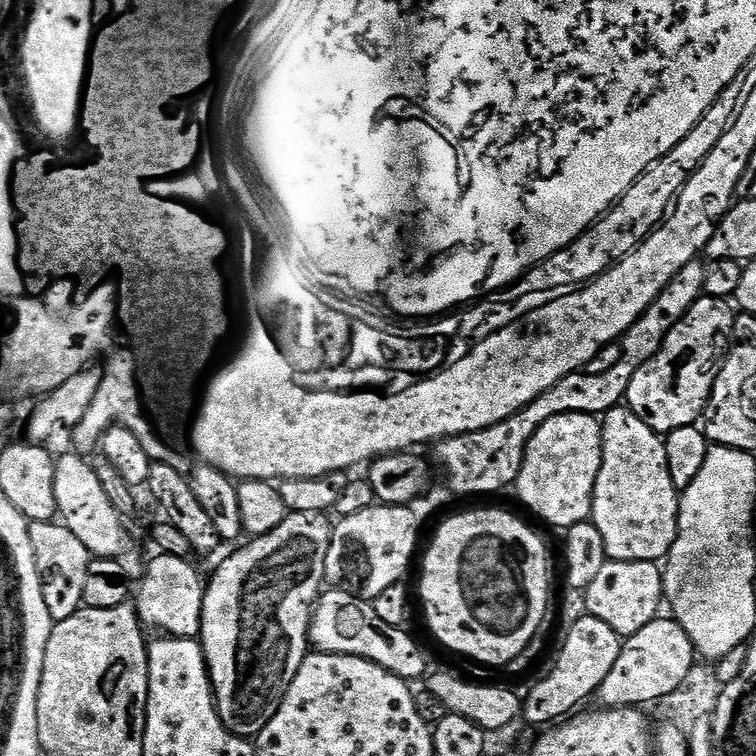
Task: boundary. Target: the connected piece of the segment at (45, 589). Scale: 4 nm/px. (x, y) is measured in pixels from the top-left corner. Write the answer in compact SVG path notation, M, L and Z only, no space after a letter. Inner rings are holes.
M55 519L33 520L29 523L28 529L30 530L30 542L34 542L34 558L42 582L42 598L46 598L46 610L50 610L50 618L54 622L70 618L75 612L80 611L84 603L86 574L94 557L86 550L86 546L82 546L82 541L78 538L78 534L74 534L74 530L70 530L65 524Z

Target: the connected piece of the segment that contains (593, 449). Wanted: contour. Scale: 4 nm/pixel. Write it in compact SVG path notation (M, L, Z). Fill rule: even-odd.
M567 412L561 416L551 416L538 430L532 433L527 446L522 450L518 471L514 481L514 489L520 500L540 520L560 530L567 530L576 523L587 521L592 514L592 491L598 478L601 462L601 421L594 416L581 412Z

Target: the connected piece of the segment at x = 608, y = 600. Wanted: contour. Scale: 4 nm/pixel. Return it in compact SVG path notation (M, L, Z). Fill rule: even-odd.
M605 559L602 570L595 575L588 588L582 592L587 615L602 618L610 630L622 638L638 634L642 626L657 619L660 600L665 599L664 574L661 565L654 560L646 562L626 562L625 560Z

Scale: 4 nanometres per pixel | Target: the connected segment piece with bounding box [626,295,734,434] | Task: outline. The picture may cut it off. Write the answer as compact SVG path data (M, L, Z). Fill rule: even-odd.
M701 295L699 300L690 306L690 310L664 336L658 354L654 354L628 380L626 407L655 432L667 434L682 426L696 424L708 407L708 399L712 393L712 384L716 381L718 365L722 360L722 345L731 337L734 312L728 309L728 300L719 300L713 296Z

